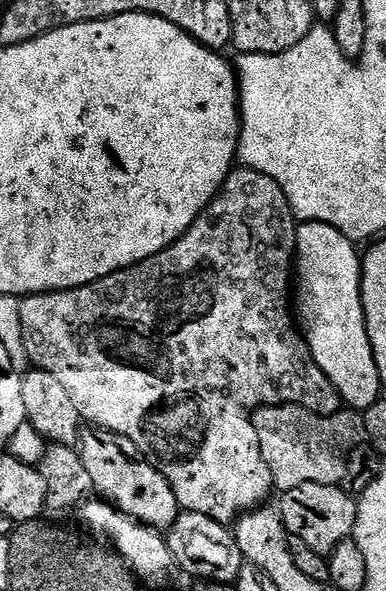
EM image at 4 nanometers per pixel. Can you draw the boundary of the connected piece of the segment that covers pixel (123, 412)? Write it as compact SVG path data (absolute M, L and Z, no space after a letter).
M236 167L224 180L220 193L200 212L195 223L162 252L89 285L63 289L57 293L34 293L20 302L22 343L26 343L29 362L35 368L45 369L54 375L54 379L66 387L74 407L78 407L81 422L117 433L143 460L153 465L170 483L181 510L201 513L221 523L232 523L241 515L263 506L260 504L274 493L272 476L262 459L260 445L256 442L256 429L252 426L252 415L257 409L265 405L301 405L323 417L341 412L342 402L338 391L334 383L326 379L322 367L314 363L308 343L294 320L293 306L292 309L288 306L290 282L294 277L297 224L282 187L278 187L274 179L247 167Z

